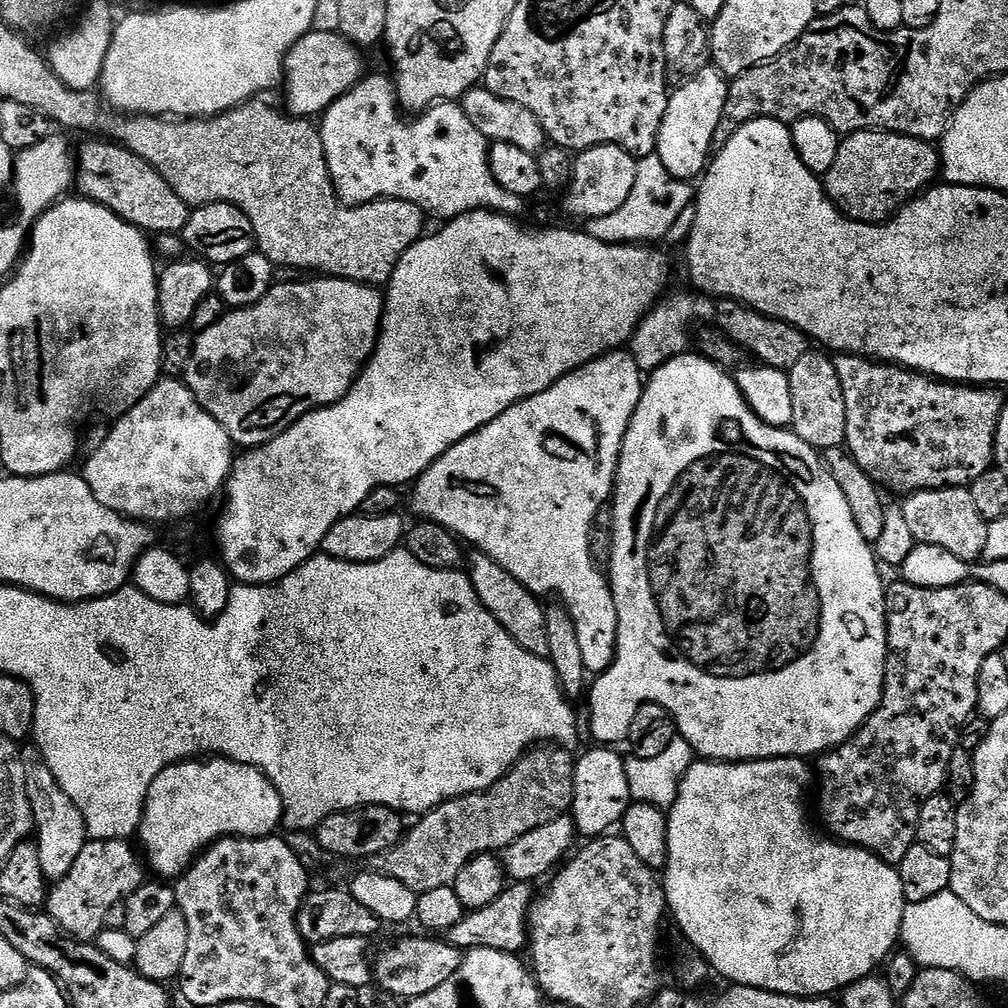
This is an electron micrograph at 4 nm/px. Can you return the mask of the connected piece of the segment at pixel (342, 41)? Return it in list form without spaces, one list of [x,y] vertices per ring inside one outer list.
[[[335,30],[307,32],[288,51],[288,57],[284,60],[282,92],[286,97],[287,111],[293,116],[319,117],[365,75],[364,60],[360,56],[363,56],[361,49]]]

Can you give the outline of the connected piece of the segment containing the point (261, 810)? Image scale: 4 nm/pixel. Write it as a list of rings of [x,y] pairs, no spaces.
[[[193,758],[168,765],[158,778],[154,778],[144,803],[144,814],[140,817],[139,847],[150,868],[152,863],[153,870],[160,875],[157,877],[179,878],[193,860],[216,841],[223,840],[225,836],[271,836],[281,827],[283,818],[282,798],[263,772],[233,760]]]

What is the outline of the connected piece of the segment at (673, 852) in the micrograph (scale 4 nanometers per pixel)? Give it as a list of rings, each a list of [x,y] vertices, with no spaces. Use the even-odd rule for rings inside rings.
[[[779,756],[778,758],[770,758],[769,760],[738,760],[735,762],[693,762],[690,770],[682,778],[682,786],[678,798],[672,804],[668,817],[668,863],[662,869],[662,883],[664,885],[664,897],[668,900],[667,911],[676,919],[676,924],[680,927],[680,932],[697,948],[695,950],[702,957],[708,968],[713,973],[717,972],[720,976],[732,980],[733,985],[742,988],[757,988],[763,992],[773,992],[774,994],[782,994],[783,996],[803,996],[805,998],[828,998],[833,994],[839,993],[841,990],[849,988],[854,982],[858,982],[862,978],[873,975],[892,955],[897,947],[900,939],[900,927],[902,926],[902,918],[904,917],[905,903],[902,894],[902,878],[899,871],[893,865],[887,864],[885,860],[879,860],[872,852],[867,852],[865,848],[855,848],[853,844],[843,843],[835,838],[825,838],[823,835],[815,836],[812,828],[808,825],[808,812],[804,809],[804,795],[809,795],[810,785],[814,780],[814,772],[810,767],[807,759],[799,756]]]

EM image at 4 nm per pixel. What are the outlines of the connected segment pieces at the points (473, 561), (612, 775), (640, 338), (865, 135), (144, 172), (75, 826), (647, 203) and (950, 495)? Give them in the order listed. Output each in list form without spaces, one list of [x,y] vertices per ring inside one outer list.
[[[472,550],[467,553],[466,575],[482,606],[486,606],[486,610],[490,610],[494,618],[498,618],[498,626],[502,626],[502,630],[506,630],[506,634],[510,634],[510,638],[514,638],[514,642],[522,646],[522,650],[545,658],[550,654],[546,635],[546,608],[545,605],[540,605],[543,604],[541,597],[526,590],[526,586],[522,586],[522,582],[518,582],[514,574],[506,574],[506,570],[502,570],[502,566],[498,566],[498,562],[494,562],[484,552]]]
[[[592,746],[584,757],[576,760],[574,798],[570,815],[576,822],[577,833],[584,838],[595,838],[613,831],[621,823],[629,804],[633,803],[630,782],[626,782],[625,757],[604,746]]]
[[[695,290],[687,291],[669,291],[663,298],[657,300],[655,306],[647,312],[640,325],[637,326],[636,333],[632,335],[630,341],[630,351],[634,362],[638,362],[641,373],[651,374],[654,369],[661,368],[676,356],[685,355],[694,340],[692,324],[704,326],[715,321],[715,303],[709,297]]]
[[[850,132],[841,139],[838,158],[834,158],[834,166],[830,166],[822,183],[824,193],[849,220],[878,224],[895,216],[903,205],[925,191],[941,172],[940,154],[935,143],[897,132]]]
[[[107,139],[92,140],[78,148],[78,163],[74,168],[74,188],[83,199],[106,206],[118,218],[132,224],[145,234],[171,236],[183,233],[190,206],[170,190],[170,186],[138,154],[122,144]]]
[[[35,746],[21,747],[18,755],[24,771],[26,794],[30,798],[34,843],[38,850],[38,858],[42,862],[44,877],[49,882],[55,882],[70,872],[70,866],[74,866],[78,854],[82,854],[84,845],[88,843],[90,837],[86,830],[86,822],[82,818],[82,810],[78,810],[78,806],[74,806],[74,802],[70,802],[66,790],[62,790],[62,786],[58,786],[50,766],[46,766],[44,755],[40,753],[39,748]]]
[[[652,153],[637,161],[637,177],[630,197],[621,209],[603,218],[585,221],[584,231],[588,236],[607,244],[652,244],[665,239],[677,221],[678,214],[688,208],[695,199],[695,189],[689,181],[675,179],[662,164],[660,156]]]
[[[967,487],[928,488],[925,492],[911,493],[902,505],[907,525],[917,544],[942,546],[942,550],[950,550],[950,554],[969,562],[979,561],[983,557],[989,521],[978,514]]]

